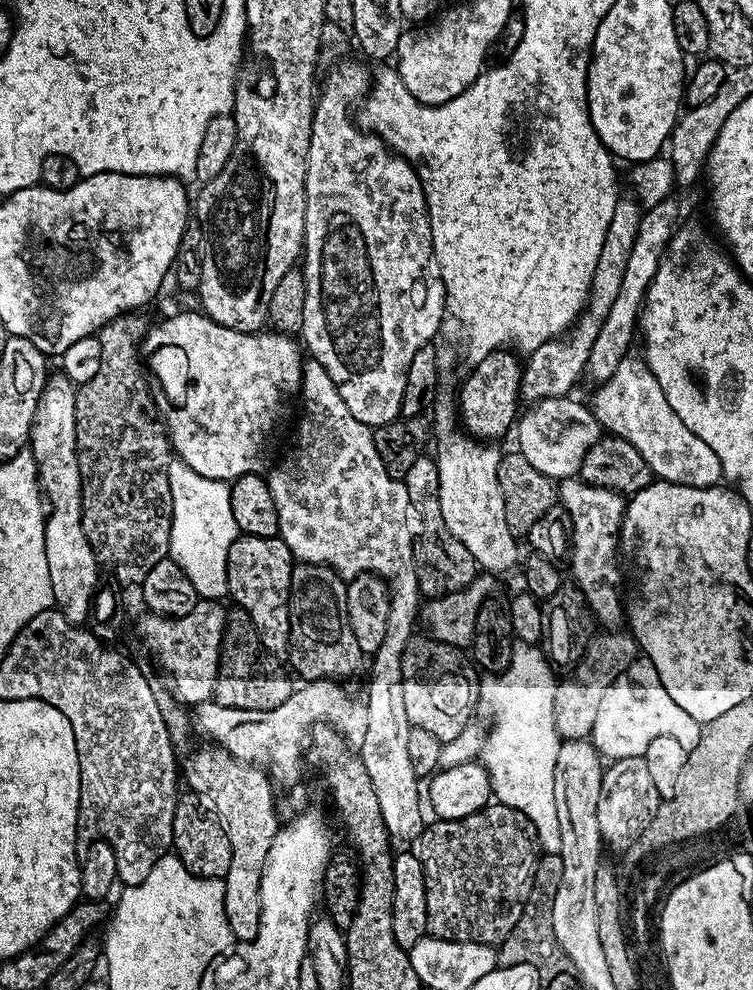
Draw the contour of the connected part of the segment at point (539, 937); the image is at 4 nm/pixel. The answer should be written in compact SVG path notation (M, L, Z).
M544 852L536 863L534 882L530 886L530 894L526 898L526 906L522 910L522 918L514 922L514 930L506 934L506 938L498 946L497 962L499 967L518 966L520 964L552 964L556 956L561 955L558 933L552 925L554 914L554 894L558 894L558 886L562 886L562 858L559 853Z

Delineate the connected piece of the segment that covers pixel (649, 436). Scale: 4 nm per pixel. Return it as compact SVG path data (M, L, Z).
M629 354L618 363L617 370L610 379L601 383L590 399L592 415L605 433L621 436L642 458L646 458L646 466L650 466L653 477L668 483L690 487L714 487L721 483L724 471L720 465L718 454L702 442L686 425L670 406L662 386L658 386L658 378L648 368L642 358L634 358Z

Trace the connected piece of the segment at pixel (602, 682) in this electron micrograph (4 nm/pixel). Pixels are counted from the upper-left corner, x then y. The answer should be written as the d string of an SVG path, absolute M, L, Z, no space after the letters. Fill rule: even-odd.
M604 630L604 633L593 635L588 648L582 654L580 663L576 665L571 673L572 680L561 679L554 690L554 726L557 728L561 741L586 740L591 737L594 730L594 721L598 718L598 710L602 710L602 697L610 690L614 678L622 674L638 658L638 645L635 638L627 631Z

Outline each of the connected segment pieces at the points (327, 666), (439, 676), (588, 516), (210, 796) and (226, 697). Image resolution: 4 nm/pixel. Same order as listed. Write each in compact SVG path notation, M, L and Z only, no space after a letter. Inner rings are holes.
M300 562L293 567L292 593L288 599L290 634L286 660L297 677L300 675L305 681L343 678L359 666L362 653L358 642L354 642L354 630L348 625L347 593L345 577L324 564Z
M428 634L417 635L409 640L402 662L402 702L406 702L406 718L413 728L427 730L434 738L445 742L457 738L473 719L477 711L478 672L473 661L461 649L438 641Z
M579 478L562 480L558 484L558 500L562 505L570 525L570 561L572 560L572 576L577 588L582 590L582 594L588 603L588 611L592 613L597 621L600 620L604 626L616 626L625 619L626 600L620 596L620 564L618 553L620 546L620 525L624 523L624 510L626 500L619 492L611 492L609 488L599 488L593 484Z
M208 746L212 748L200 748L197 752L192 752L188 756L188 761L183 761L182 776L188 779L187 787L195 792L197 796L203 798L210 805L211 811L214 813L220 825L224 828L226 838L230 838L230 870L226 870L226 874L222 877L224 881L224 923L230 926L233 937L237 941L252 940L259 930L259 916L262 910L262 904L259 900L259 883L262 877L262 864L265 861L266 854L269 853L270 844L274 841L275 834L278 829L278 821L276 822L276 800L272 797L272 786L264 777L265 769L259 766L253 766L251 763L245 763L243 760L236 760L230 755L225 748L219 746Z
M235 606L229 607L224 625L224 647L220 650L220 665L216 675L215 703L238 710L266 711L281 706L292 694L294 682L289 669L276 660L279 659L260 641L250 614Z

